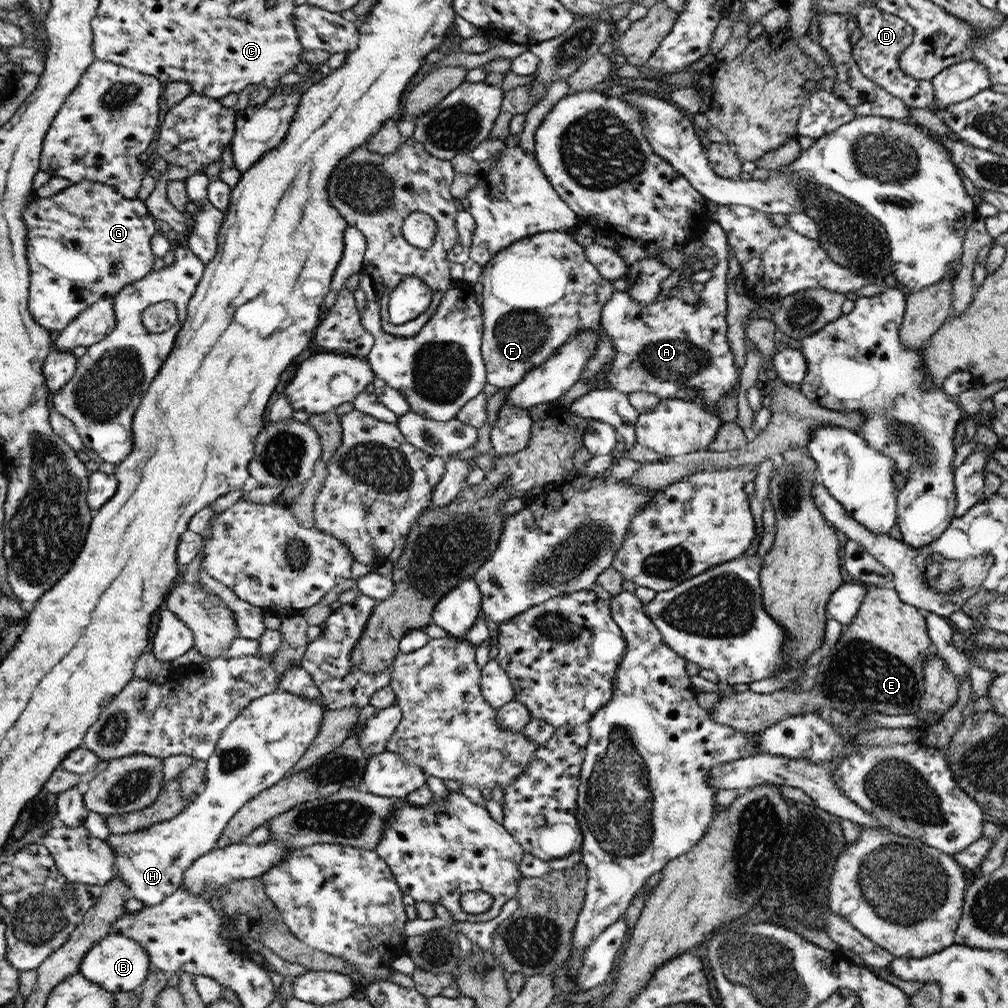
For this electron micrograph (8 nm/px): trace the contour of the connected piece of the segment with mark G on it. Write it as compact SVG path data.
M90 180L71 183L70 186L67 186L52 197L34 199L34 203L27 205L27 209L23 211L22 217L27 226L27 258L30 261L30 311L32 318L46 330L63 331L80 313L91 308L101 298L113 296L113 294L116 295L120 290L126 288L127 285L143 279L153 271L152 264L154 264L155 254L150 252L150 240L154 240L156 234L156 226L154 226L154 220L152 220L153 216L148 214L144 201L140 201L138 198L126 199L112 186Z

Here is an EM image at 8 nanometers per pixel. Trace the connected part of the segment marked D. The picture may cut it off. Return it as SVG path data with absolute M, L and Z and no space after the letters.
M876 6L860 7L856 11L855 19L857 20L857 27L862 31L862 37L853 45L852 57L866 78L870 78L870 81L874 81L878 87L891 92L895 98L902 100L906 107L934 111L932 108L934 90L931 82L908 77L899 68L899 58L902 52L913 41L913 26L910 26L907 20L895 14L884 12Z

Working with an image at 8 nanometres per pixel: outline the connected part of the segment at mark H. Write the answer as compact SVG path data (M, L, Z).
M276 690L272 694L257 698L223 730L215 752L206 761L204 784L181 814L140 831L126 834L110 833L105 841L115 854L115 866L119 877L126 882L127 888L132 889L134 898L141 900L144 907L151 907L159 905L175 893L186 877L186 870L203 854L216 848L216 841L239 810L263 790L278 784L295 768L320 733L325 711L328 710L322 697L305 699L297 694Z

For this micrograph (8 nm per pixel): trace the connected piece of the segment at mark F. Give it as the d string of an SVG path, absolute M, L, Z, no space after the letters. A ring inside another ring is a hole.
M543 232L514 241L507 248L495 254L483 267L480 281L483 283L482 316L483 332L481 353L484 359L487 382L499 388L512 388L523 380L532 369L555 356L556 349L565 345L572 336L594 331L598 334L599 348L589 358L581 380L587 381L592 376L603 377L612 366L615 347L612 339L601 328L600 308L611 300L614 286L610 280L600 278L598 268L589 261L584 248L570 236L562 232Z

